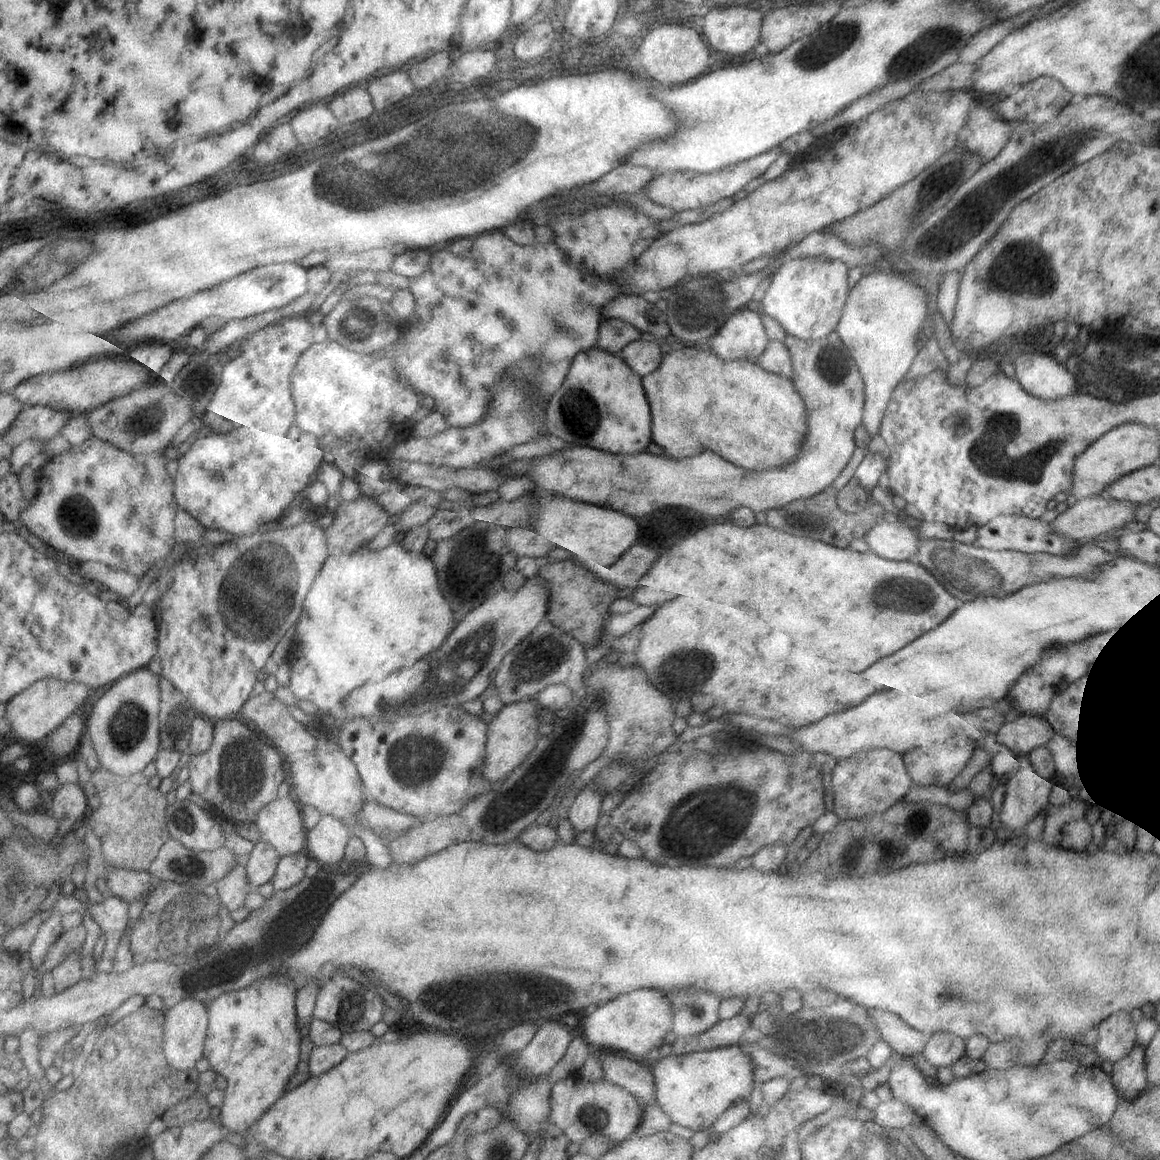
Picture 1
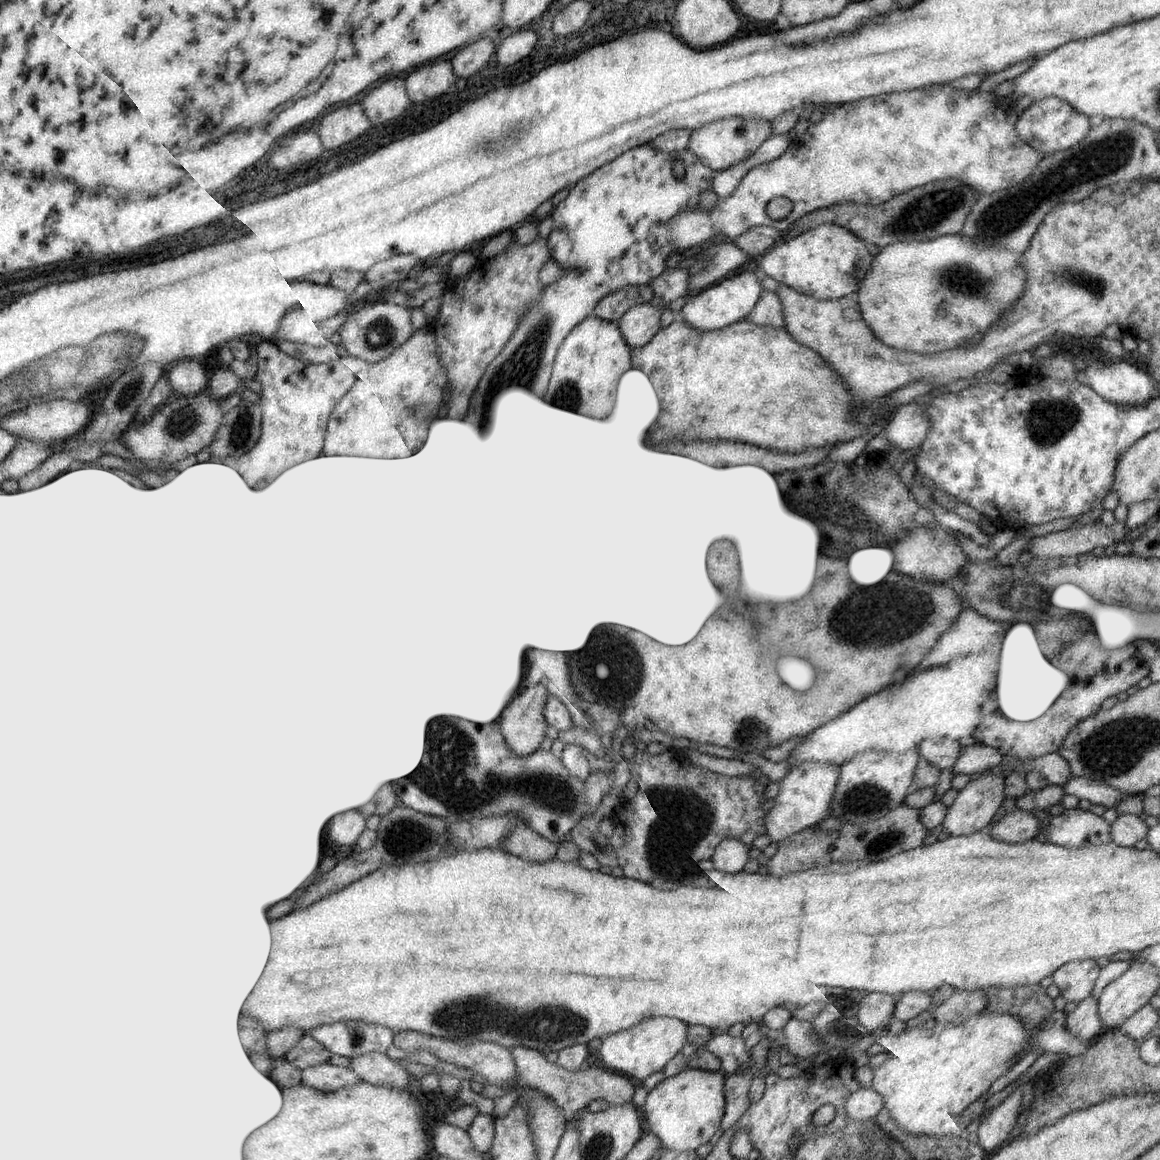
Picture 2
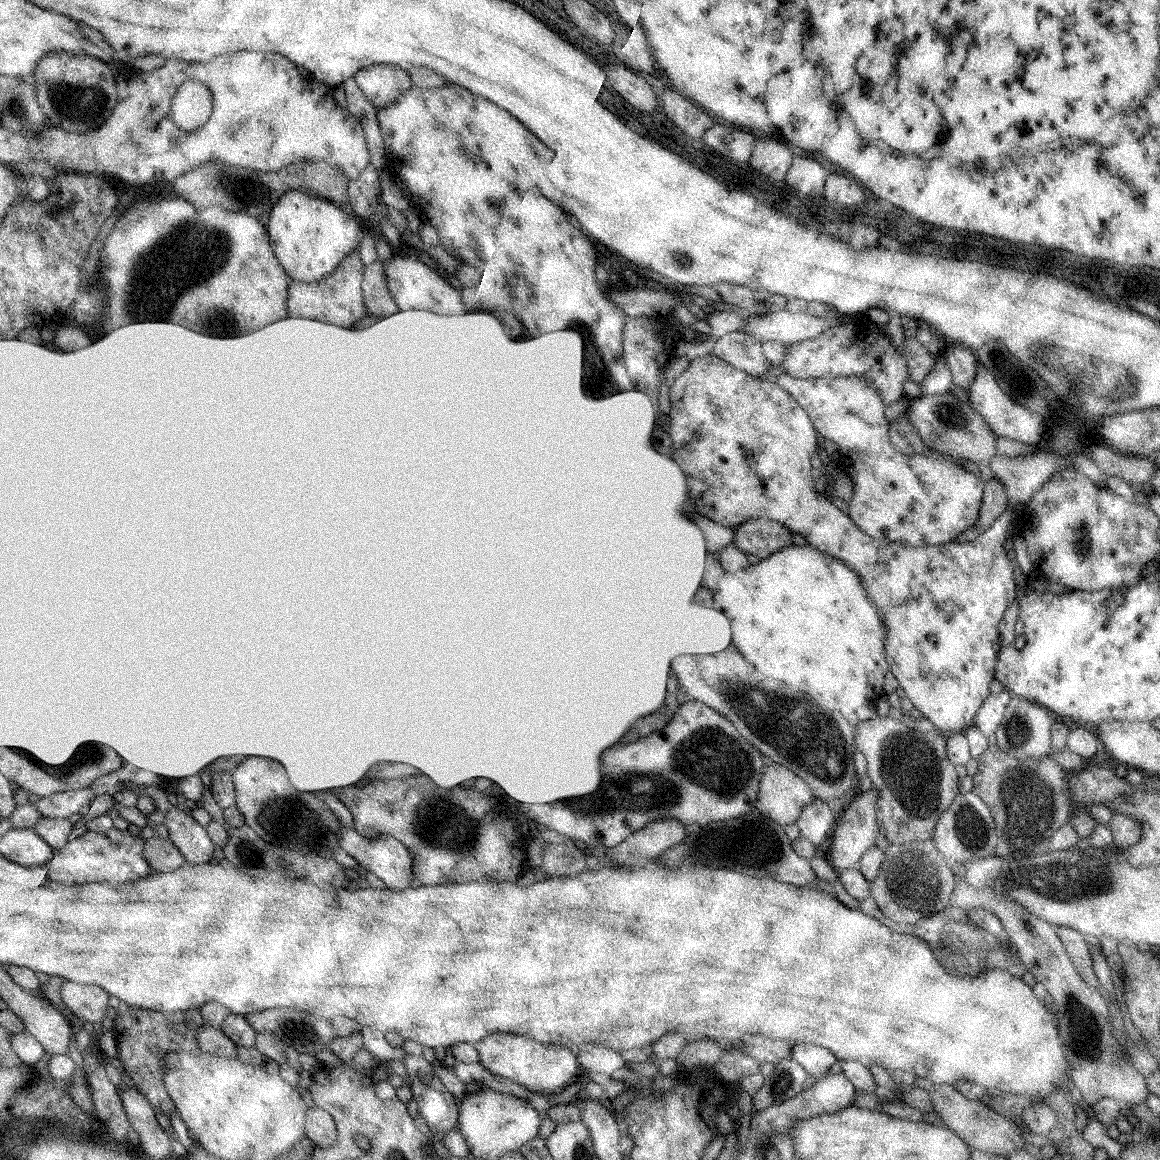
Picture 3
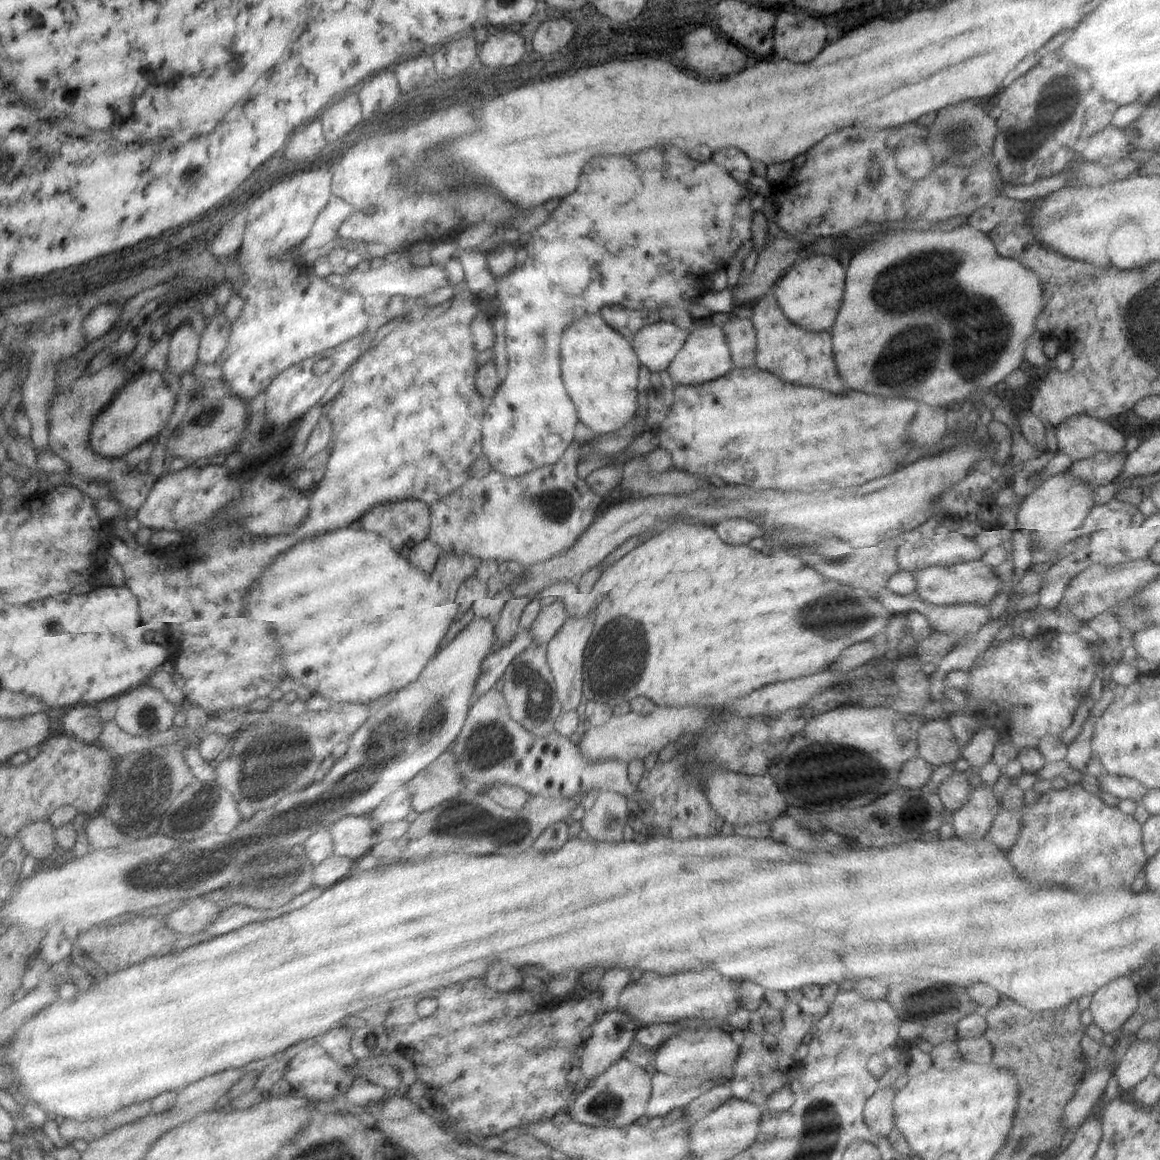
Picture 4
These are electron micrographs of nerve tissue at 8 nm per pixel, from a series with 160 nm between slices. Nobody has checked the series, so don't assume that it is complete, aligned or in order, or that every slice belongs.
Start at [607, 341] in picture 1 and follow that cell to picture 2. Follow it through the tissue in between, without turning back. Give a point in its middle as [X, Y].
[612, 307]

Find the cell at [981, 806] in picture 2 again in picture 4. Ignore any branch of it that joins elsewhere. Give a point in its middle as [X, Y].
[970, 823]

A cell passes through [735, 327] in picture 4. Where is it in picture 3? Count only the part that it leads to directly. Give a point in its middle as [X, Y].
[378, 299]

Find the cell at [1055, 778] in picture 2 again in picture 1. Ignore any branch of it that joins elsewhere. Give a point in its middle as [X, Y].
[1023, 735]

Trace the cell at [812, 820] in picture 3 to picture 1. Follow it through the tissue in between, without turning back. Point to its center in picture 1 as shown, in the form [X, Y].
[326, 845]

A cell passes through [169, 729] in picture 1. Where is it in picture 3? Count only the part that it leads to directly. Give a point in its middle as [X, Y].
[987, 716]

